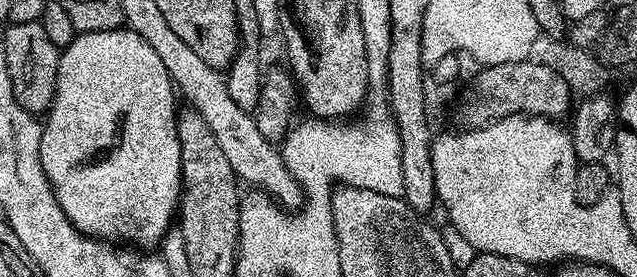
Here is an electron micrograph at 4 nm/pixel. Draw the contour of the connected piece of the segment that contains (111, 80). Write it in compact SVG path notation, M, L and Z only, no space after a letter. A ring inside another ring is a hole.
M130 29L118 31L85 31L76 34L75 39L68 47L62 48L59 56L59 68L57 69L57 85L55 86L55 99L51 103L45 115L43 123L43 136L41 137L41 165L45 171L45 177L55 196L57 205L69 217L69 221L83 235L93 235L104 241L122 241L127 245L134 245L139 249L151 249L154 243L163 239L167 226L172 226L177 215L179 205L180 145L177 141L177 129L175 128L175 116L177 114L177 92L171 82L161 57L149 46L149 41Z

